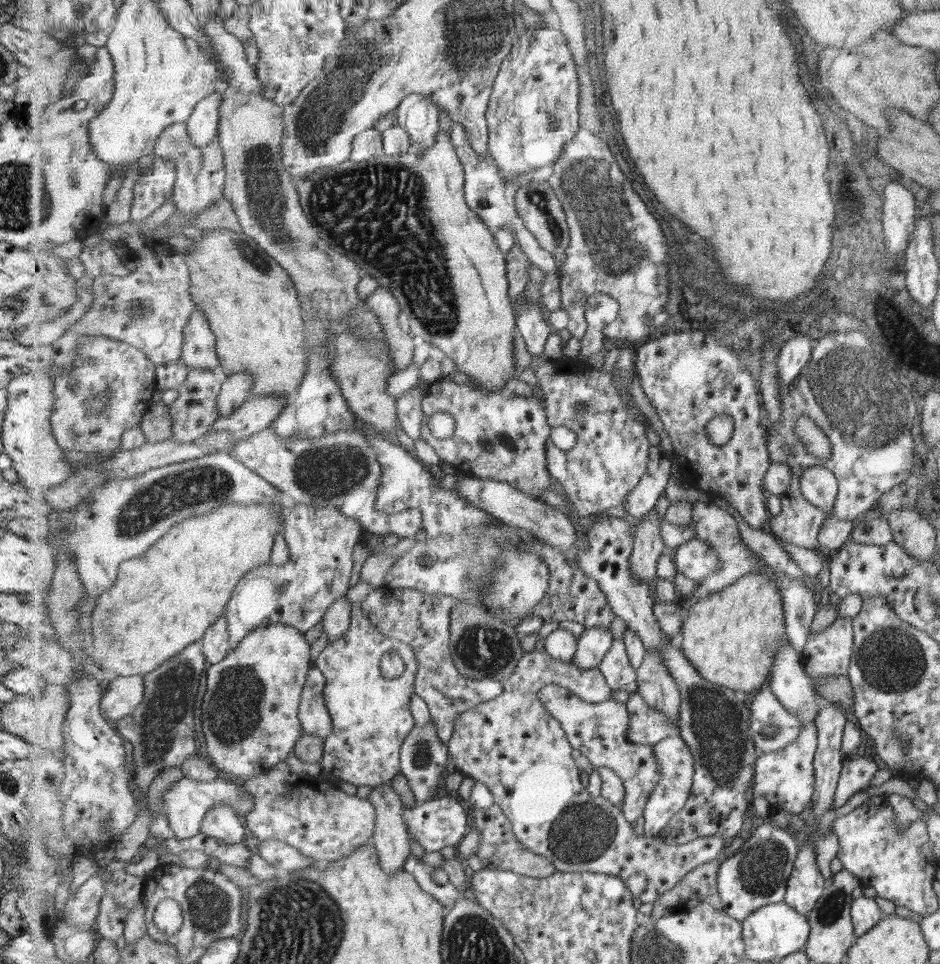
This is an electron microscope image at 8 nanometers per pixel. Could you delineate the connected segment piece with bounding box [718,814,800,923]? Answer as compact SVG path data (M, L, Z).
M771 814L763 818L760 826L742 843L740 850L721 863L719 870L718 888L725 912L741 923L763 906L785 900L788 881L799 856L797 840L789 832L775 826L769 816Z

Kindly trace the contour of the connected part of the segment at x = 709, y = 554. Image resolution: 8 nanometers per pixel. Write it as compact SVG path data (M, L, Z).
M693 539L676 549L674 561L678 571L696 582L705 580L722 567L717 549L706 540Z

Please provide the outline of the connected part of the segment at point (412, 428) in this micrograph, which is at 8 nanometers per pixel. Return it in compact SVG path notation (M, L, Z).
M422 385L407 392L402 398L396 398L399 422L413 442L423 440L423 400L427 395L427 385Z

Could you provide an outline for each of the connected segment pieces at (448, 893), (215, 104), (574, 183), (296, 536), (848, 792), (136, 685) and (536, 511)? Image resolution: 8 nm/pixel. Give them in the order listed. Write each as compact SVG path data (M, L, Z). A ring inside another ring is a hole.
M411 854L405 864L405 870L413 874L423 890L435 896L447 910L464 897L457 892L455 884L449 882L446 873L440 867L427 866L420 857Z
M217 92L199 101L194 108L194 112L187 124L192 141L198 147L206 147L217 138L222 104L223 94L222 92Z
M591 129L583 130L573 141L566 145L565 152L558 158L554 171L549 178L556 197L562 202L570 226L570 243L566 250L566 261L558 270L562 284L562 308L567 312L567 329L577 338L583 338L587 296L591 294L611 294L620 302L619 316L604 328L604 334L611 341L629 344L645 341L652 332L653 318L663 311L669 302L669 242L663 234L659 220L649 212L647 204L627 182L615 150L603 142L603 136Z
M292 504L285 517L283 535L289 548L288 561L283 565L262 564L250 570L238 582L231 600L226 606L225 616L229 621L230 649L235 650L251 632L276 623L294 626L303 632L311 630L319 622L323 623L325 613L330 606L349 592L351 572L353 572L353 548L362 538L363 528L358 520L347 517L335 507L309 504Z
M857 753L846 755L842 763L842 773L833 806L835 809L845 806L857 792L871 786L871 778L875 778L875 772L879 767L872 758Z
M117 676L107 687L100 706L102 713L112 723L125 721L145 700L144 676Z
M459 475L455 490L461 495L463 500L471 502L473 506L489 512L494 518L508 523L511 526L518 526L527 529L531 534L538 535L544 542L561 550L563 553L569 552L571 546L575 548L579 534L577 528L571 524L571 518L555 510L547 503L537 502L533 495L524 493L510 485L510 482L480 479L479 477Z

